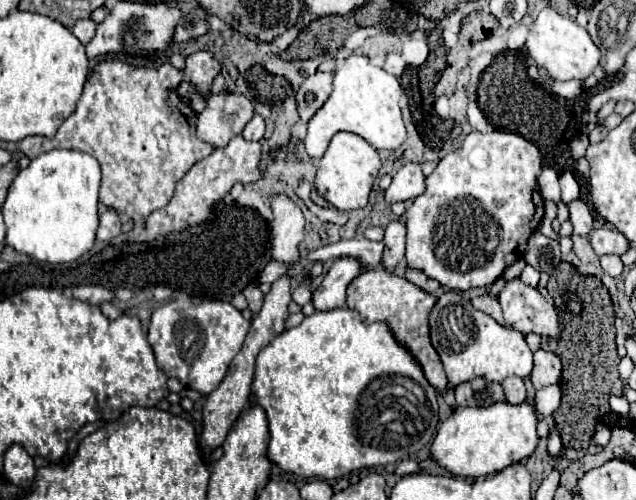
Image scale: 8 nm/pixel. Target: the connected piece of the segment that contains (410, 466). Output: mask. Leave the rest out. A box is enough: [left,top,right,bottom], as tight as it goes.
[395,460,421,476]

